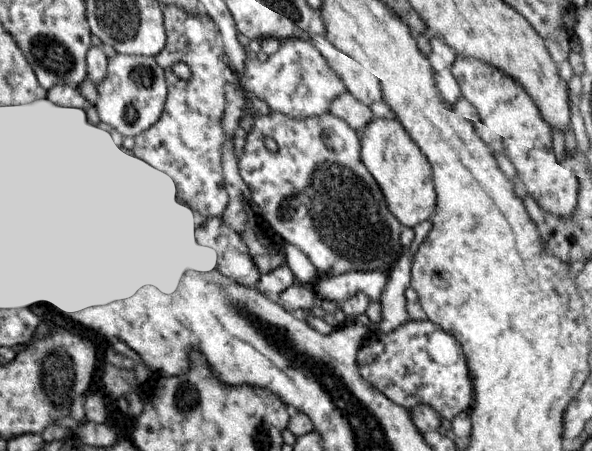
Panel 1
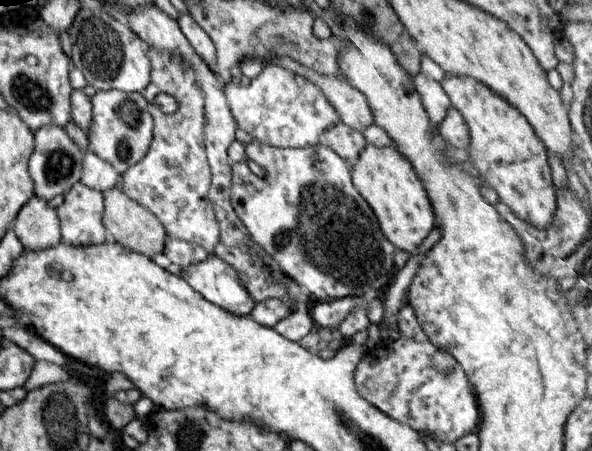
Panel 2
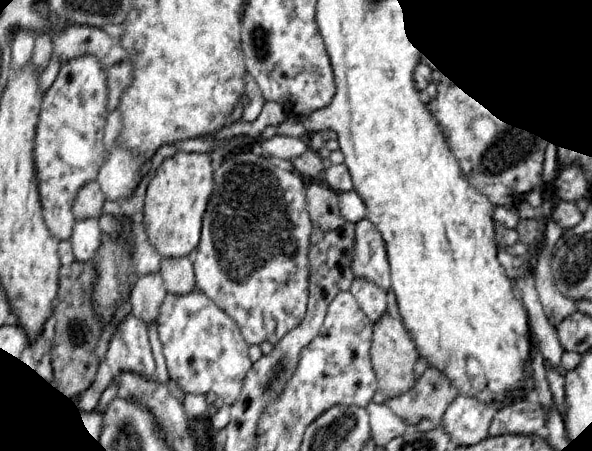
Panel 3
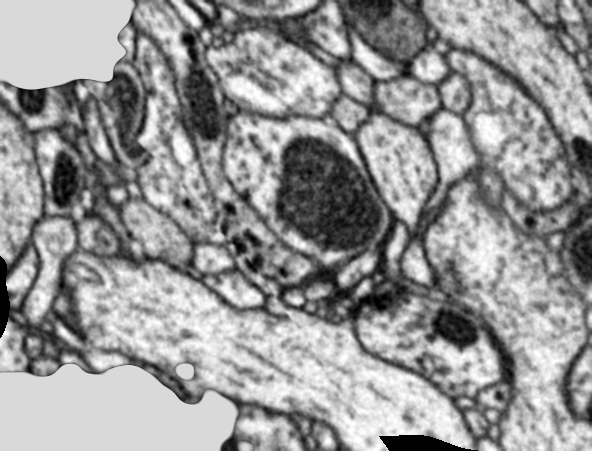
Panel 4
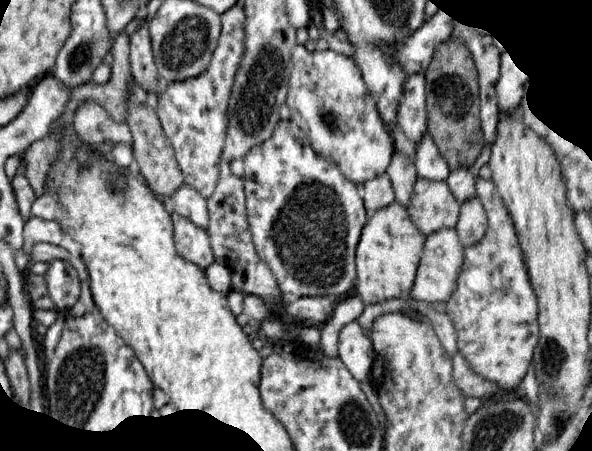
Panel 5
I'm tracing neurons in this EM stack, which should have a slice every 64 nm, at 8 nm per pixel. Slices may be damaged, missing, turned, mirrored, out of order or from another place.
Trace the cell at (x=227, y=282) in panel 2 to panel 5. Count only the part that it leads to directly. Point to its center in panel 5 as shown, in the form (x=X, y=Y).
(x=192, y=245)

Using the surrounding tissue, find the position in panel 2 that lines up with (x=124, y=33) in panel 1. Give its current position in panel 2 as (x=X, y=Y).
(x=110, y=68)

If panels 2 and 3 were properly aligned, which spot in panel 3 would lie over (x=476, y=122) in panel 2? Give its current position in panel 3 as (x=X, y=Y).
(x=65, y=185)

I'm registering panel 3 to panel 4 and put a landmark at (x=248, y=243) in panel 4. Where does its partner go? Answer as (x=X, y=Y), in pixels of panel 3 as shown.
(x=336, y=254)

